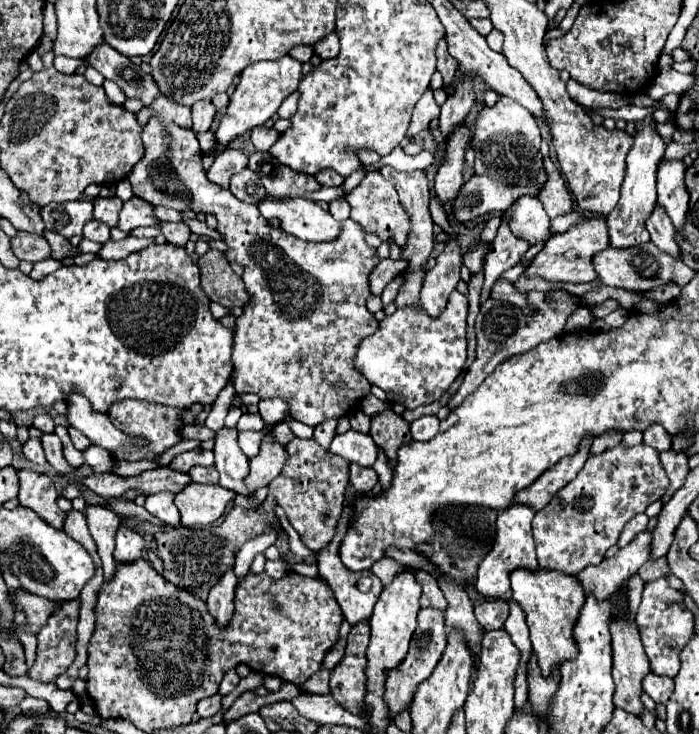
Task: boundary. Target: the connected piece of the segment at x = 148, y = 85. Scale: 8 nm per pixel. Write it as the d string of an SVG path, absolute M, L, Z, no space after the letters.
M101 44L95 48L85 62L101 72L107 80L113 80L127 98L137 98L143 106L151 106L155 96L159 96L159 88L151 74L143 72L137 64L133 64L127 56L115 52L109 44Z

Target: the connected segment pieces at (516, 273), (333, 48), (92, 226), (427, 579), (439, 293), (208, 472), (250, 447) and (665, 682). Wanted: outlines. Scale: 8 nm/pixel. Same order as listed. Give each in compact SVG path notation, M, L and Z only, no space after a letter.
M531 260L525 261L525 262L519 262L516 264L513 268L503 272L501 275L502 278L505 278L505 280L509 280L510 282L515 282L524 272L526 267L531 263Z
M335 32L327 34L323 40L319 40L315 46L313 46L313 52L315 56L319 56L321 60L327 60L327 58L335 58L339 54L339 38L335 36Z
M91 220L91 222L83 228L83 234L81 234L81 236L73 236L73 238L71 238L71 244L73 244L73 246L79 246L81 240L93 240L93 242L105 244L105 242L109 240L109 226L107 226L107 224L99 224L97 220Z
M415 570L415 578L419 580L421 588L423 588L423 594L421 594L421 606L433 606L433 608L439 608L439 610L445 610L447 608L447 600L435 580L435 576L431 576L429 572L425 570Z
M449 236L445 250L437 256L437 264L425 274L421 306L429 316L439 316L447 304L449 294L455 290L461 272L461 248L455 236Z
M195 466L189 470L189 476L193 478L193 482L203 482L203 484L219 482L219 472L215 466Z
M266 424L261 432L239 432L239 448L247 458L253 458L259 452L259 442L267 432L267 428L272 427L272 424Z
M647 674L643 680L643 690L657 702L657 704L667 704L671 692L673 692L673 680L665 676L655 676Z

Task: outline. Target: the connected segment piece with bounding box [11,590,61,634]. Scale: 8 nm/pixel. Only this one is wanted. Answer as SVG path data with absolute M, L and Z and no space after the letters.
M19 590L15 596L11 596L11 602L17 602L23 606L25 616L27 616L27 624L23 628L31 634L37 634L47 624L47 618L53 614L53 610L61 604L61 602L53 604L51 600L29 594L25 590Z

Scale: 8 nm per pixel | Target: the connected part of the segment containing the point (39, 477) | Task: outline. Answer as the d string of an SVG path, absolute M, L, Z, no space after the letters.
M19 470L19 504L37 512L49 526L63 530L67 512L57 506L57 490L49 476L33 470Z

